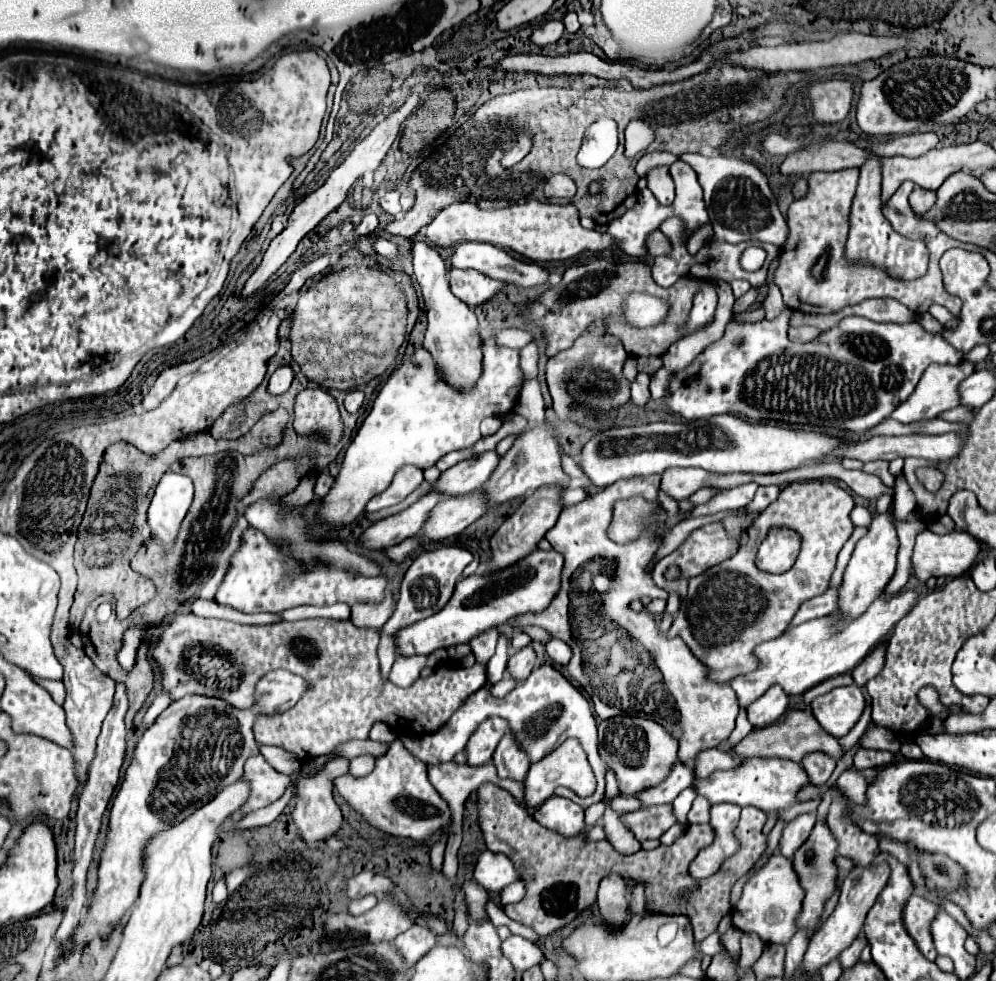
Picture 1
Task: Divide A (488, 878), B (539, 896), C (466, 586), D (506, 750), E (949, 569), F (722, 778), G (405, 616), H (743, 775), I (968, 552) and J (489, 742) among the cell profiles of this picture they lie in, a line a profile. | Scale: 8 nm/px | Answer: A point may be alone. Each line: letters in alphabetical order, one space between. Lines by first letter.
A
B
C
D
E I
F H
G
J

